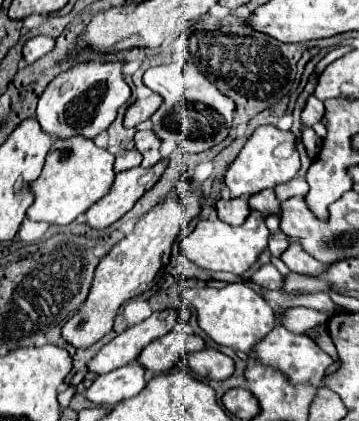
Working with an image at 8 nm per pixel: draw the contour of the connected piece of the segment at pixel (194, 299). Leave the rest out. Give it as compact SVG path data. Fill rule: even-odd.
M234 282L226 284L224 288L188 288L182 294L184 302L196 308L198 312L198 326L216 342L240 352L250 352L254 344L258 344L274 326L276 318L272 308L264 302L260 294L256 294L248 284Z

